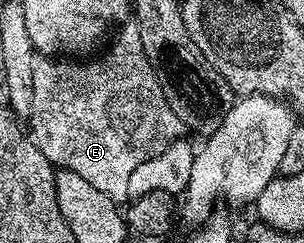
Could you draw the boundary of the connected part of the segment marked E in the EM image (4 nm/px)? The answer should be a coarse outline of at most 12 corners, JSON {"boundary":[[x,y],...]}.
{"boundary":[[126,21],[91,63],[39,54],[28,134],[127,198],[184,128]]}

